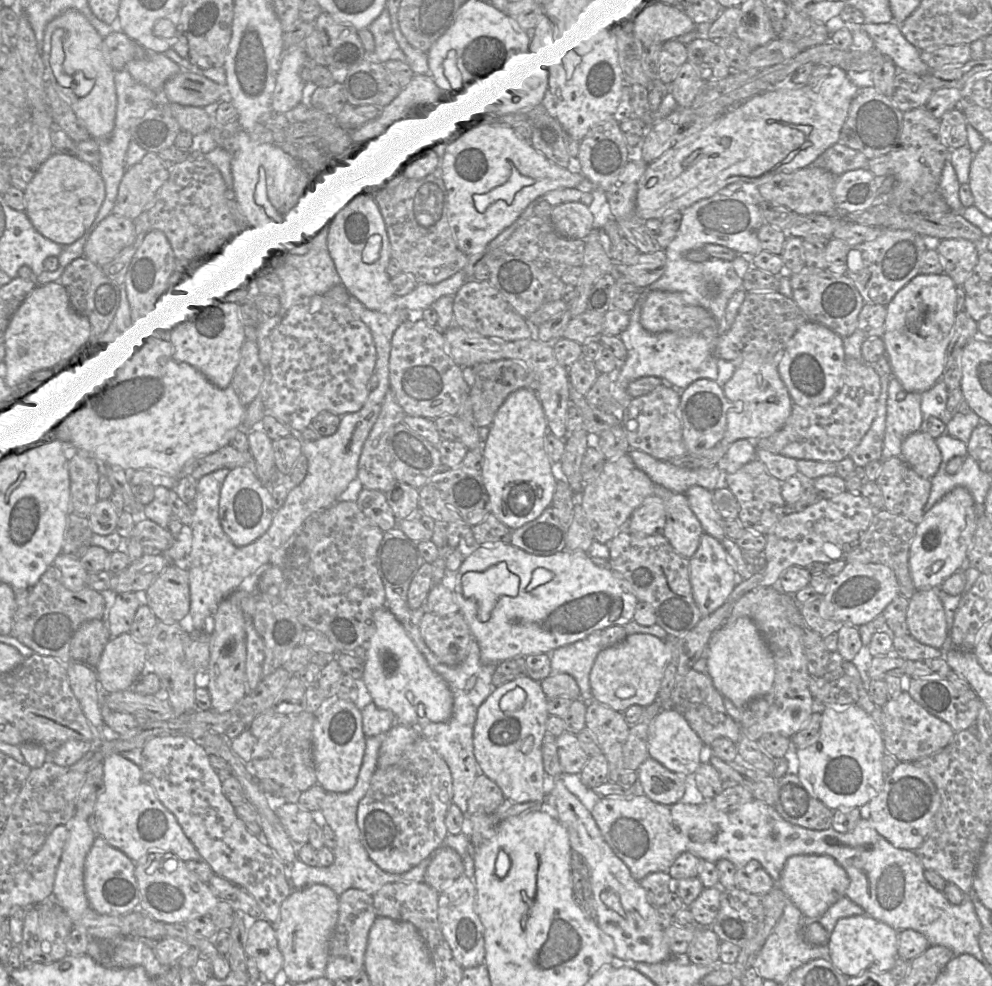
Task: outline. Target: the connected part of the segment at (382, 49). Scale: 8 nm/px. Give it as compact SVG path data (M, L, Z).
M386 8L367 29L374 37L374 53L377 55L380 63L383 64L388 60L398 60L407 63L407 58L395 39L389 12Z

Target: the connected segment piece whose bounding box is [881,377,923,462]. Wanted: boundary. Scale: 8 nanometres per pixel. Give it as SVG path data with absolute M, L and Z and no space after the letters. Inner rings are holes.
M891 378L886 402L886 429L881 462L901 456L903 441L910 434L921 430L921 398L920 393L907 393L897 378Z

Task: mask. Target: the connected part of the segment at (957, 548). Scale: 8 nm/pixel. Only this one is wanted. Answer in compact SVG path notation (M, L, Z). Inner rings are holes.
M956 487L944 495L932 508L923 514L909 550L910 575L916 590L939 588L952 574L965 567L967 550L976 530L974 500L964 487ZM942 561L942 568L932 574L933 563Z

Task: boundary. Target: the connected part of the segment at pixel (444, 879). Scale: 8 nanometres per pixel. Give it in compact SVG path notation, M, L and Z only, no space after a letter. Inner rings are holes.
M441 845L432 854L431 862L424 874L424 882L441 892L463 874L462 857L453 848Z

